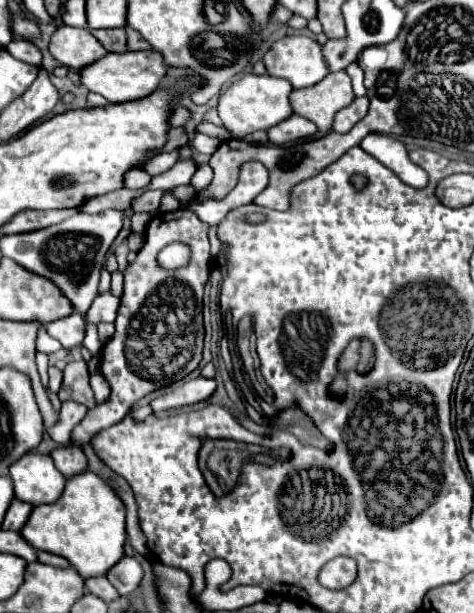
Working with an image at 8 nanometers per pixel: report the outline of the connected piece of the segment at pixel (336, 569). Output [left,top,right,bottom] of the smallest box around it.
[320,556,356,588]

